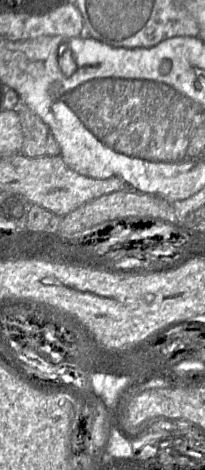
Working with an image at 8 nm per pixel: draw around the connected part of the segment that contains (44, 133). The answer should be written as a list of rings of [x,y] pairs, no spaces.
[[[22,103],[16,110],[23,131],[21,153],[28,157],[61,155],[58,142],[40,116]]]

